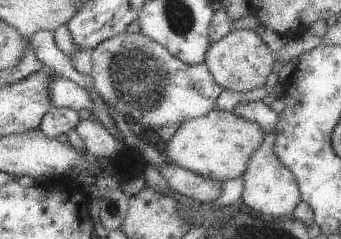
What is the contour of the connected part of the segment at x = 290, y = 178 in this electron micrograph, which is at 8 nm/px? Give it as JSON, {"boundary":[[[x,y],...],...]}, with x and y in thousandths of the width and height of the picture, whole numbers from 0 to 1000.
{"boundary":[[[804,548],[774,569],[768,607],[745,632],[745,649],[727,674],[724,711],[707,732],[716,749],[716,799],[710,808],[710,841],[721,874],[765,895],[786,916],[856,912],[865,866],[886,845],[880,824],[880,791],[868,741],[845,699],[833,699],[809,640],[804,640]]]}

